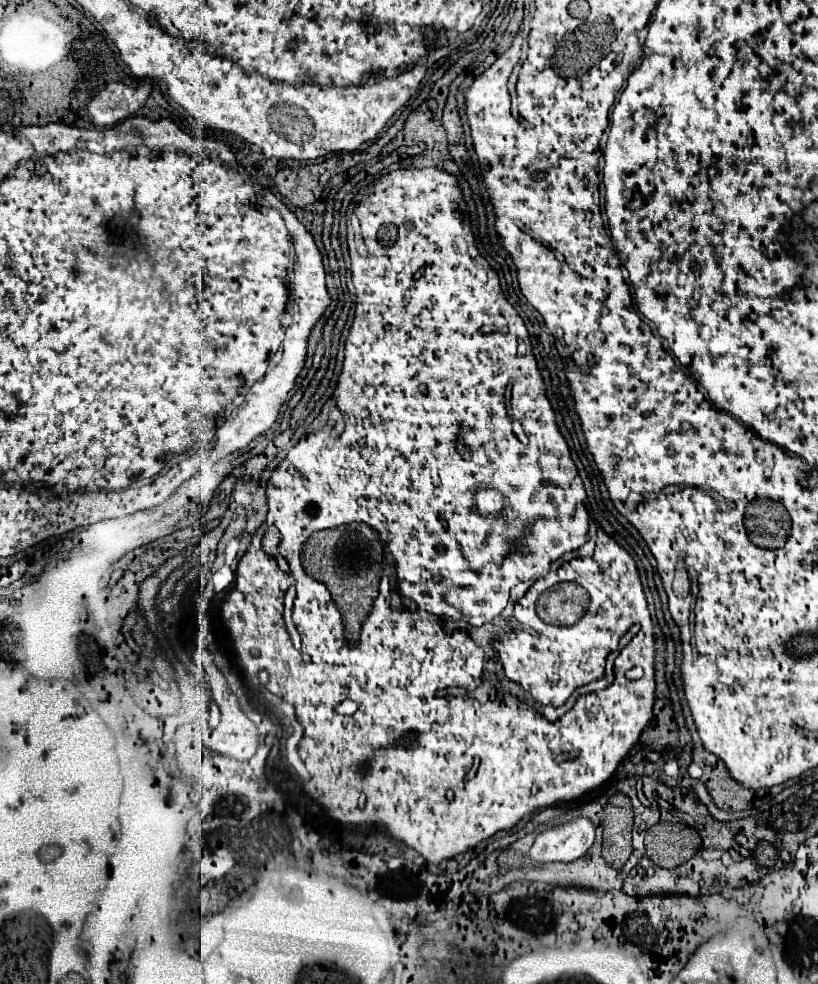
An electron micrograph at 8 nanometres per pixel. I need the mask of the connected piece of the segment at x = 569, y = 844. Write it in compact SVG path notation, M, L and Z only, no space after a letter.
M588 818L574 820L550 830L544 830L536 836L528 856L532 862L572 862L582 858L588 848L594 844L594 826Z

